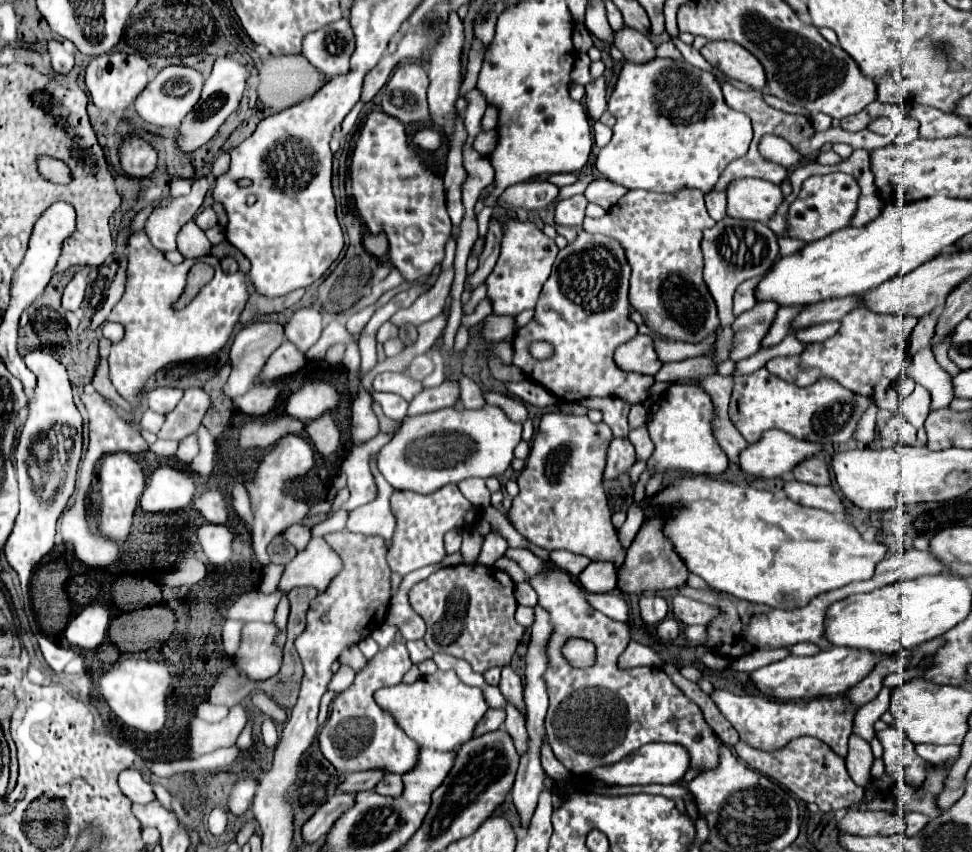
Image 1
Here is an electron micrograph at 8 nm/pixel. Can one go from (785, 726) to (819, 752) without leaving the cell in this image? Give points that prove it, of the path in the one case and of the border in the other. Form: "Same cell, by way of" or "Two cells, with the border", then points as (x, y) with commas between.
Two cells, with the border (751, 746), (765, 751), (779, 750), (794, 738), (811, 736), (825, 742), (836, 754), (845, 757)

